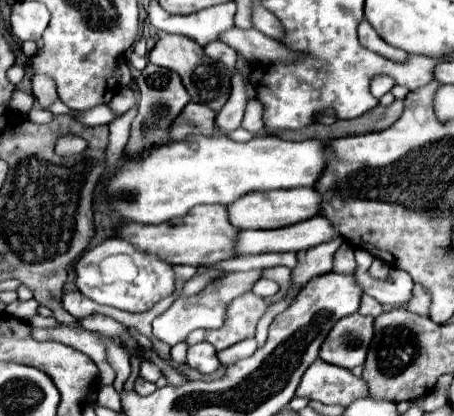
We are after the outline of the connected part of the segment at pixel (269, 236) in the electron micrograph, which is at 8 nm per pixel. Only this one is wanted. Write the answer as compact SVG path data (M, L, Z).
M318 214L306 222L276 230L242 230L236 238L234 254L250 256L264 252L298 252L334 238L342 238L340 232Z

